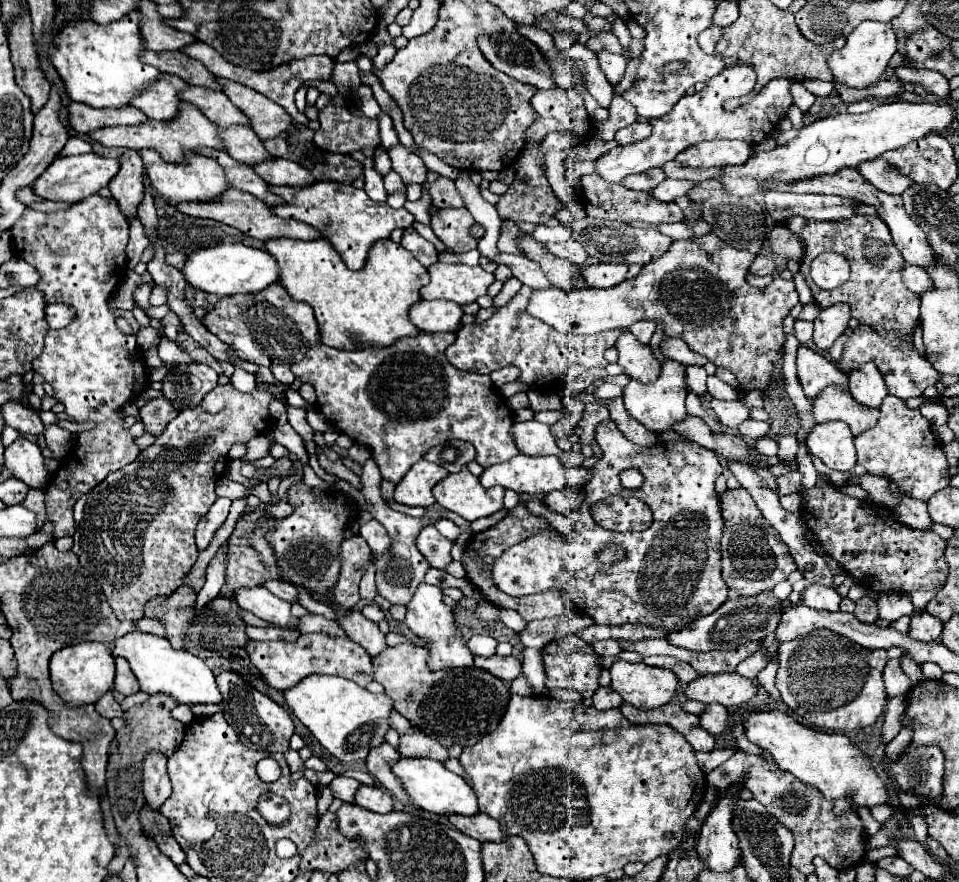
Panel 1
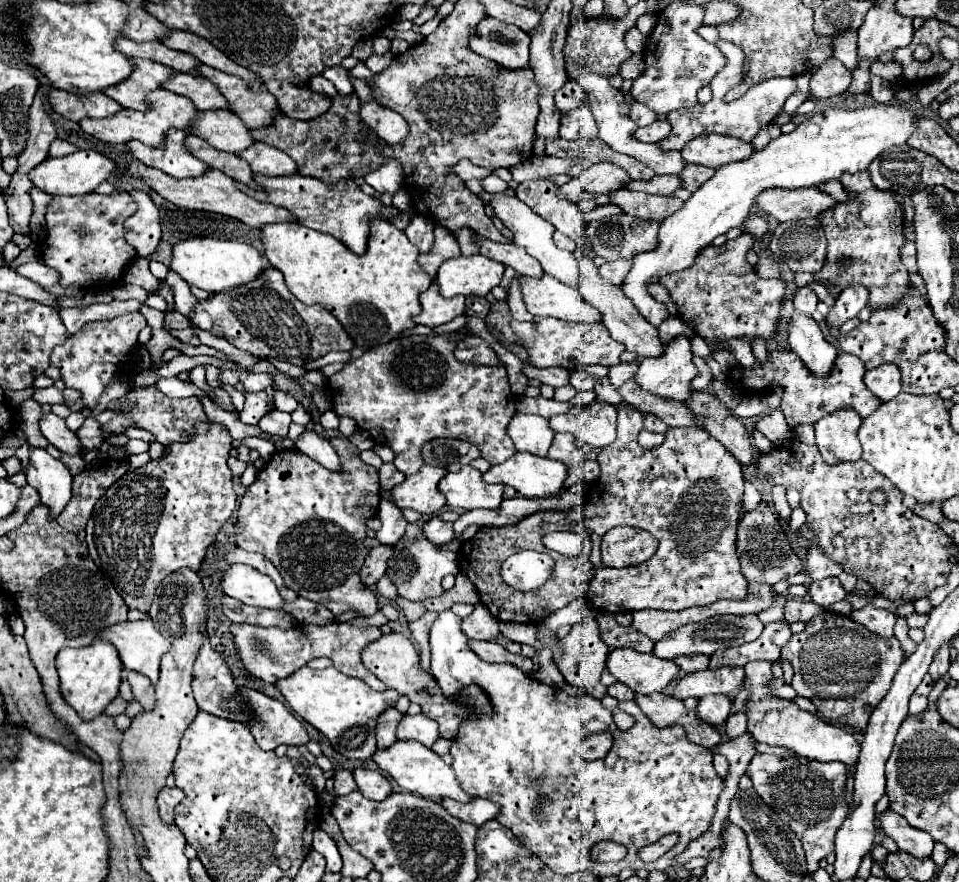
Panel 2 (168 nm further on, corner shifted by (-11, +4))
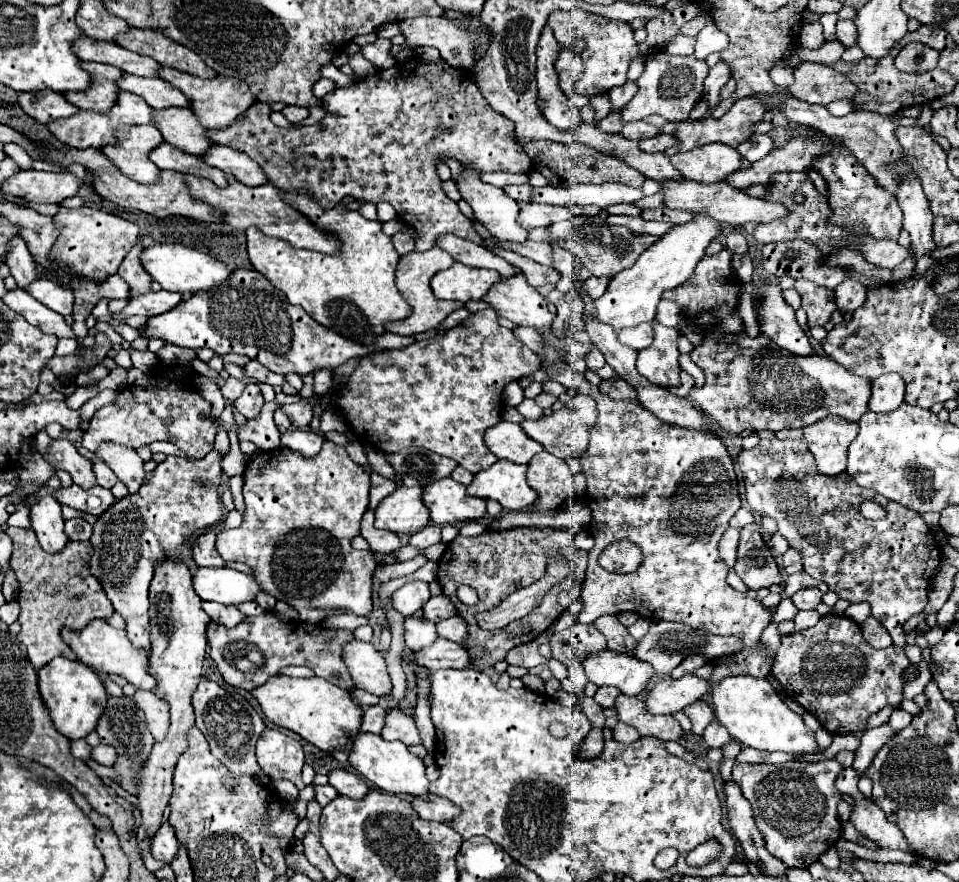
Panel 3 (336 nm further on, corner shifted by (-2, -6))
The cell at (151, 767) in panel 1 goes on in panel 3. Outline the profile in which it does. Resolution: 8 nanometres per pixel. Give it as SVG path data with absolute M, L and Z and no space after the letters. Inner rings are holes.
M168 821L162 823L162 827L158 829L158 833L152 839L152 855L160 861L172 861L172 857L178 853L178 839L174 837L174 829Z

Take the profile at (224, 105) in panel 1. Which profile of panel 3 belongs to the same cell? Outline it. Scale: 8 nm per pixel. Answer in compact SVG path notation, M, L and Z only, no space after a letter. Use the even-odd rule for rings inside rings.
M126 75L120 79L120 89L140 95L148 105L154 109L168 109L168 107L188 107L190 99L180 93L180 89L172 87L168 81L160 77L136 77Z

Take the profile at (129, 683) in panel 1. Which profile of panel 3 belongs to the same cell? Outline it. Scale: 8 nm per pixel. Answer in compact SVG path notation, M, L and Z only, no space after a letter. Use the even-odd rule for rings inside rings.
M136 691L132 695L132 701L144 713L148 731L156 741L160 741L160 737L164 737L168 729L168 705L164 705L164 701L152 691Z

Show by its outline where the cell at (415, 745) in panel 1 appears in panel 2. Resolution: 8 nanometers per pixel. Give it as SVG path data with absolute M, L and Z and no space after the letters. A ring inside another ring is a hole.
M425 713L419 715L403 715L397 727L397 739L415 739L425 747L431 747L437 741L437 723L429 719Z

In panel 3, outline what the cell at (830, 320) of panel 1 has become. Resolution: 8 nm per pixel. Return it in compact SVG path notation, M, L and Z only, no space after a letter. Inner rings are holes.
M852 279L842 281L834 289L834 293L836 293L834 301L840 313L854 313L854 309L858 309L866 301L866 289Z

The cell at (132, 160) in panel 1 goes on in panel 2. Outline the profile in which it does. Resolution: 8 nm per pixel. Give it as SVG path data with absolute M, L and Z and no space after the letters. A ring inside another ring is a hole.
M131 191L131 197L133 197L133 201L137 203L139 209L137 209L137 213L135 213L133 217L129 217L129 219L125 221L125 239L135 247L135 251L137 251L139 257L149 257L149 255L157 249L157 245L159 245L159 241L161 241L159 209L157 209L155 203L149 199L149 195L143 193L143 191Z

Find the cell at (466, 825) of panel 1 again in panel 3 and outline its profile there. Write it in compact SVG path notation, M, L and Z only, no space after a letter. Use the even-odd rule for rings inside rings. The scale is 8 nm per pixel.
M432 795L430 799L414 799L412 801L416 813L426 821L438 821L438 823L450 823L460 815L460 807L454 805L448 799Z

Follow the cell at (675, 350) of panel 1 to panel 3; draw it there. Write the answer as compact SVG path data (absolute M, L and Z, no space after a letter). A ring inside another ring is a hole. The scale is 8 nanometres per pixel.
M644 323L644 325L638 325L638 327L630 327L630 329L622 329L618 333L620 341L636 351L640 349L646 349L652 345L654 341L654 329L652 329L652 323Z

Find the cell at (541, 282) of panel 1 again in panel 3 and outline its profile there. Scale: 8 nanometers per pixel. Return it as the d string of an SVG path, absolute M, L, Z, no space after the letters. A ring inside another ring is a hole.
M442 235L436 245L444 247L454 261L466 265L466 267L478 267L478 269L494 269L498 271L502 277L514 277L516 275L516 267L510 265L506 259L492 255L488 249L484 249L482 245L476 245L468 239L456 237L456 235Z

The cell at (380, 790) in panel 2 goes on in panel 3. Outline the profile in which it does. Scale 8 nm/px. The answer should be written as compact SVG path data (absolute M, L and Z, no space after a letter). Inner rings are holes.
M336 769L332 771L330 775L330 785L340 793L340 795L346 795L350 799L362 799L366 797L366 793L370 791L370 787L366 785L366 781L356 775L356 773L350 773L346 769Z

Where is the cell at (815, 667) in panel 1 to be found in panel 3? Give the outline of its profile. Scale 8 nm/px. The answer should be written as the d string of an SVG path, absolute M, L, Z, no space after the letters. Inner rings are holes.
M830 613L820 617L814 627L782 637L782 645L774 657L772 677L776 677L790 699L816 715L828 733L844 735L864 729L866 719L878 709L886 705L900 707L900 673L908 665L910 659L904 649L874 649L862 639L858 623Z

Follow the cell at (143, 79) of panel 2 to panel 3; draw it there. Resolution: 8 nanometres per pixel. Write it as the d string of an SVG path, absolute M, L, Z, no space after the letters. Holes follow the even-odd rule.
M82 63L82 65L88 69L88 73L94 75L92 89L86 89L84 93L68 93L68 101L76 103L76 107L80 109L108 113L118 101L120 93L118 79L122 77L122 71L106 63Z

